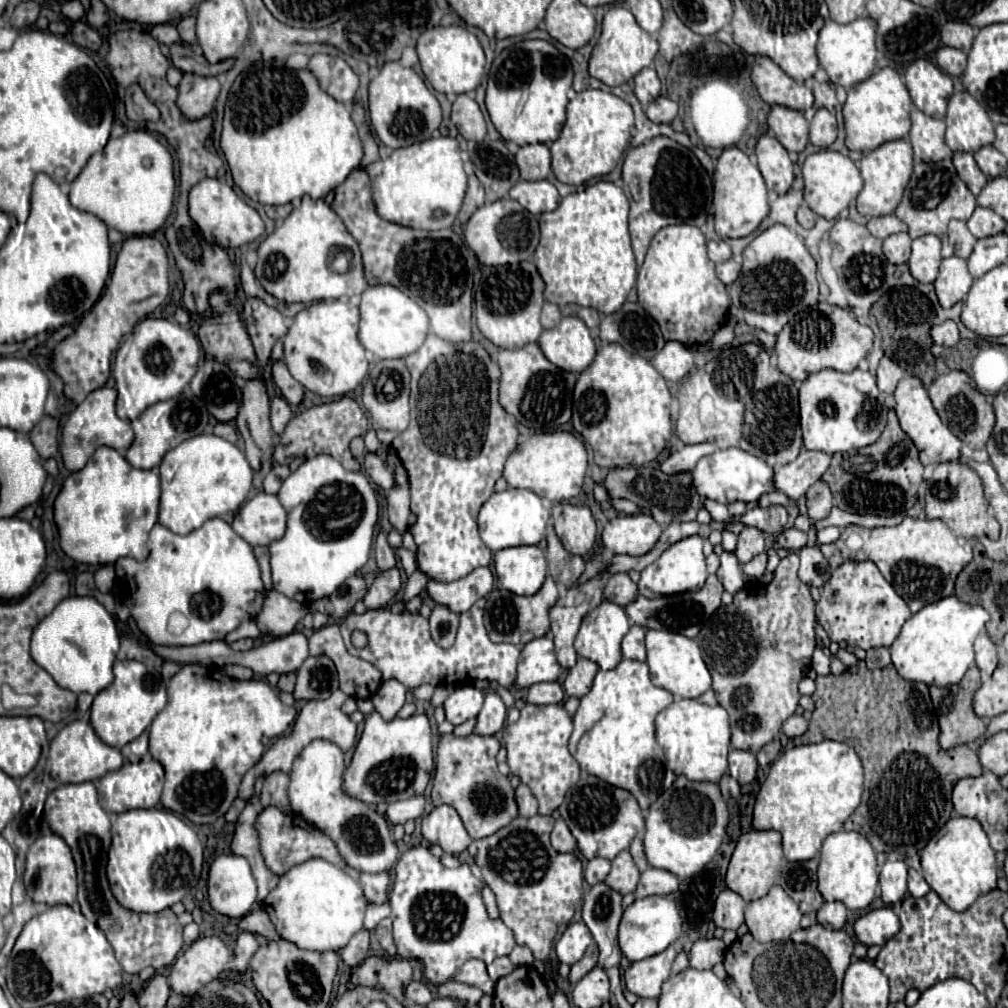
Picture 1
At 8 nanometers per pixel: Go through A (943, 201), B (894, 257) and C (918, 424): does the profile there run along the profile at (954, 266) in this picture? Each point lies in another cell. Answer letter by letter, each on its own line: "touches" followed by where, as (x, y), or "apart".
A: apart
B: apart
C: apart

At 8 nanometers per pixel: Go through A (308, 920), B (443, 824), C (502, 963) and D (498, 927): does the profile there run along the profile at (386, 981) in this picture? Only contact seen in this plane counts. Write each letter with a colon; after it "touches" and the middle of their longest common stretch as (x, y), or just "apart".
A: apart
B: apart
C: apart
D: touches (404, 958)

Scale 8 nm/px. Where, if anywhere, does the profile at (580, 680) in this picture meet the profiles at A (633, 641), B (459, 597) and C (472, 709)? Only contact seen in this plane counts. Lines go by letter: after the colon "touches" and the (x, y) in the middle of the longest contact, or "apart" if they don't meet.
A: apart
B: apart
C: apart

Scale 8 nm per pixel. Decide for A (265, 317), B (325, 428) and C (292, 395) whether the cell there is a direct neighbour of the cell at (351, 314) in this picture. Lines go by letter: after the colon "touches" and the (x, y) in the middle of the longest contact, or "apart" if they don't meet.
A: touches (287, 330)
B: touches (336, 397)
C: touches (293, 376)

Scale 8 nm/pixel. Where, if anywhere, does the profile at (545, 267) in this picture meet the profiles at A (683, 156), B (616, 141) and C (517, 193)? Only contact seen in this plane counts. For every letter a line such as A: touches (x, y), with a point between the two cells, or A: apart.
A: touches (628, 225)
B: touches (590, 182)
C: touches (551, 210)

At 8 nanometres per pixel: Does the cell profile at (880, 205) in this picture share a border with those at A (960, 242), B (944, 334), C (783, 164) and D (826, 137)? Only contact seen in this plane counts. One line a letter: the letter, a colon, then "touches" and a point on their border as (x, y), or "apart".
A: apart
B: apart
C: apart
D: apart

